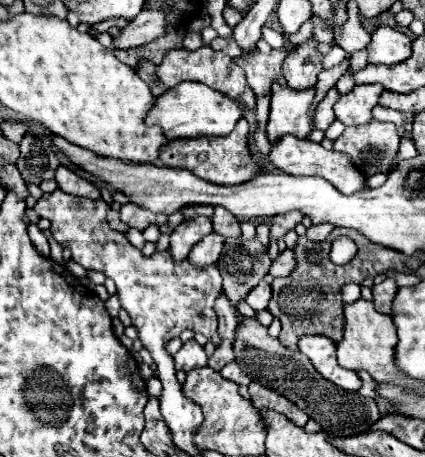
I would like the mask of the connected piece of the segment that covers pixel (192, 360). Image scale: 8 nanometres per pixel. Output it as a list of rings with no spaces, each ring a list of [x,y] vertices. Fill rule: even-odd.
[[[188,340],[188,342],[178,350],[178,354],[174,356],[174,362],[176,362],[176,370],[190,372],[190,370],[196,368],[196,366],[206,366],[208,356],[206,356],[204,348],[202,348],[196,340]]]

